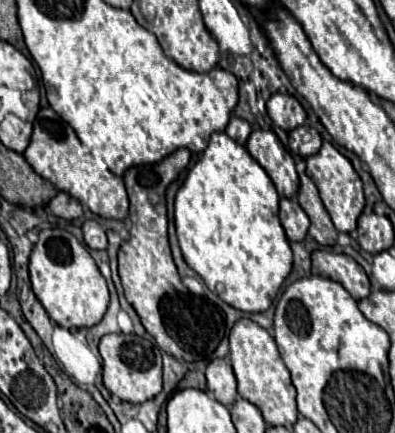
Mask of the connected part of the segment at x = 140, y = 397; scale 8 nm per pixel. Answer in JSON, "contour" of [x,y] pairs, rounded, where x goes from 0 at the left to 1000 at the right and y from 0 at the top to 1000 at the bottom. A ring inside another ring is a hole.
{"contour":[[[278,769],[253,783],[253,820],[258,820],[258,880],[263,894],[299,921],[329,931],[359,931],[385,921],[410,898],[410,824],[400,797],[385,788],[349,778],[339,769]]]}

